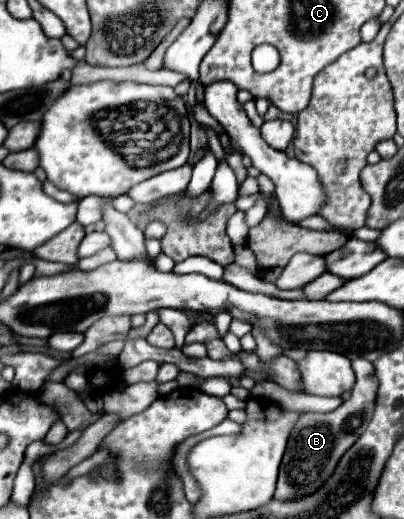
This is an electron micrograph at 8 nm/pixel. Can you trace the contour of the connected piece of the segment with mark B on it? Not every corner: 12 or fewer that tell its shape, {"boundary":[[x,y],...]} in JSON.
{"boundary":[[352,362],[352,398],[302,414],[290,432],[274,498],[320,488],[366,430],[378,378]]}

